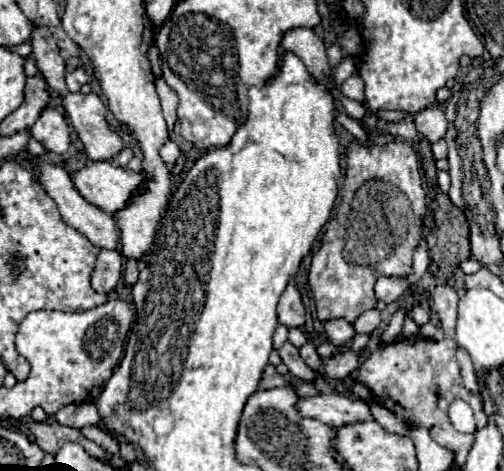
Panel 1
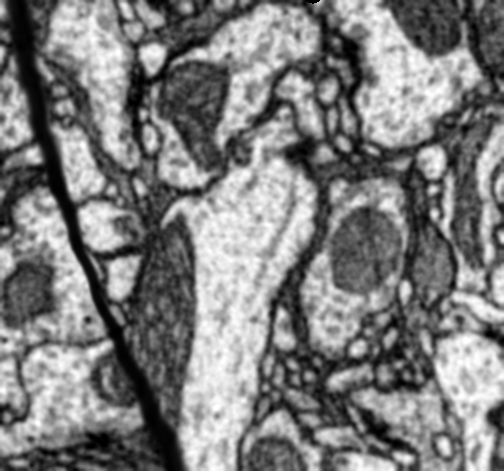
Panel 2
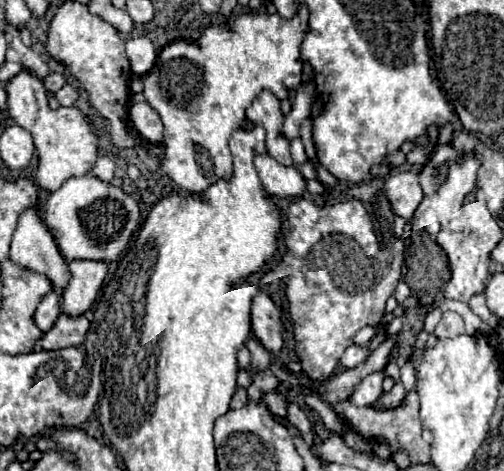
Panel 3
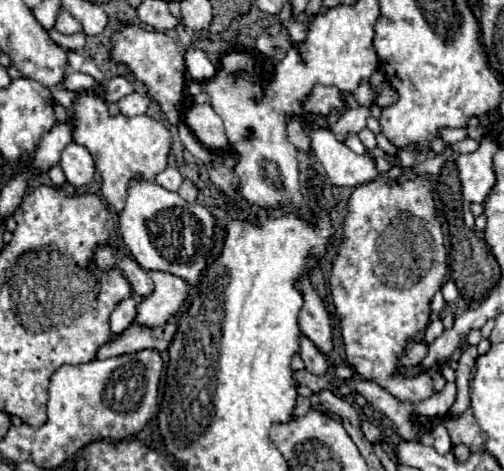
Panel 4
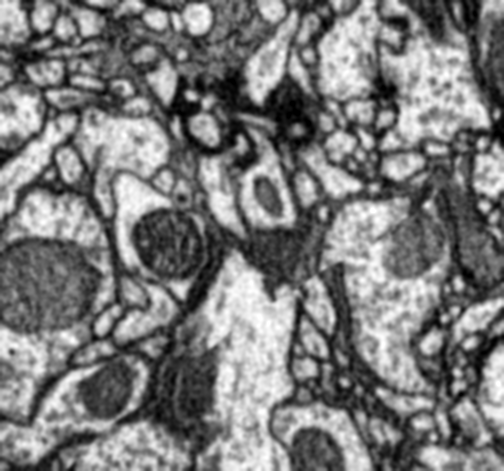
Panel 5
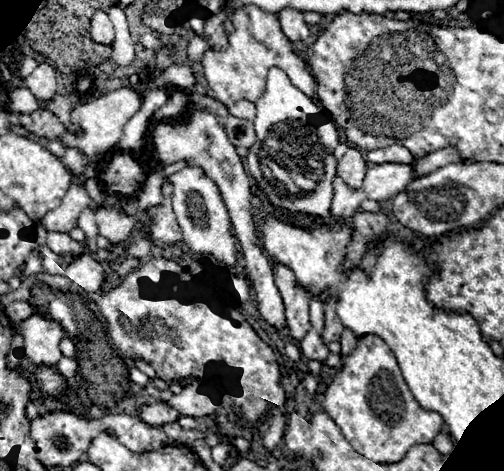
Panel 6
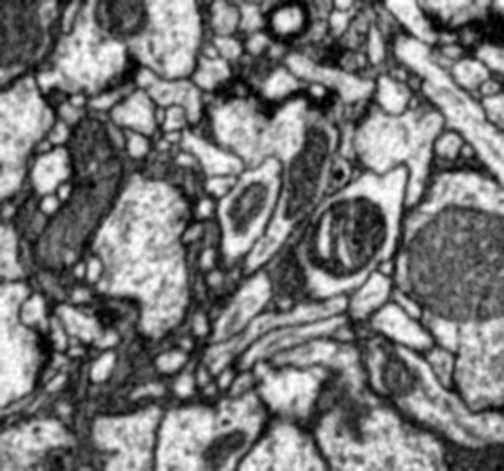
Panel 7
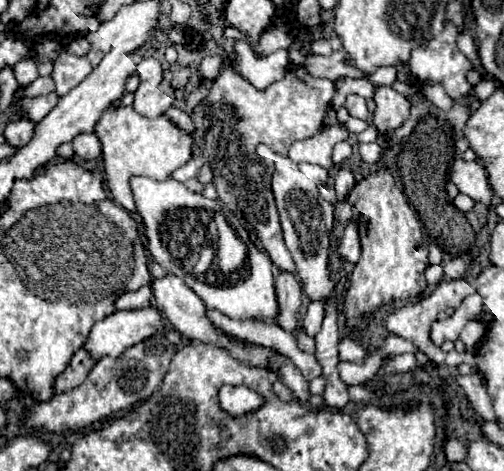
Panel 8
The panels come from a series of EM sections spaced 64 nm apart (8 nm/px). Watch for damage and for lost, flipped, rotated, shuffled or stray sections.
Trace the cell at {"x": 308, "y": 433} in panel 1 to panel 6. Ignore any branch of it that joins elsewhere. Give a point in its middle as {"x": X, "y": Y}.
{"x": 374, "y": 408}

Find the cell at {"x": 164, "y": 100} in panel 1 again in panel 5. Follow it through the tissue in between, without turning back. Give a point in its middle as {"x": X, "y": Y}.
{"x": 205, "y": 128}

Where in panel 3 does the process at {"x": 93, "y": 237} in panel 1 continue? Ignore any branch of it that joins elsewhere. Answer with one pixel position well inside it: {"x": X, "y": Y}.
{"x": 31, "y": 245}

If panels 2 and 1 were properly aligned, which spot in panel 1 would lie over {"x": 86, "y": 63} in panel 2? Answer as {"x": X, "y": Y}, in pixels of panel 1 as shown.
{"x": 103, "y": 33}

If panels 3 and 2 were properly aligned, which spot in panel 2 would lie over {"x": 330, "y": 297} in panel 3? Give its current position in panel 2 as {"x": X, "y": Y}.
{"x": 336, "y": 288}

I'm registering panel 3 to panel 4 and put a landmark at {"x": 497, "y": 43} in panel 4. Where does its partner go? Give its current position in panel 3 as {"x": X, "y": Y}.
{"x": 442, "y": 52}

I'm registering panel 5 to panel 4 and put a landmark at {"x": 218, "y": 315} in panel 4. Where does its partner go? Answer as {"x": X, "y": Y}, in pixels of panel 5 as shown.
{"x": 203, "y": 322}

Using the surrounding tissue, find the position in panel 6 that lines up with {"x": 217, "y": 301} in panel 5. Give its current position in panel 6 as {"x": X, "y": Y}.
{"x": 303, "y": 227}

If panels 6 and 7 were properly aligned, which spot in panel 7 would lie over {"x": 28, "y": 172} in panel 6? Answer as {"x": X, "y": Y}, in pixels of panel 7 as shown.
{"x": 178, "y": 37}

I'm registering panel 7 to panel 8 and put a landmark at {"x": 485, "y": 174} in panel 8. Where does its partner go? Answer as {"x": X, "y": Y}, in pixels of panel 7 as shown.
{"x": 31, "y": 166}

